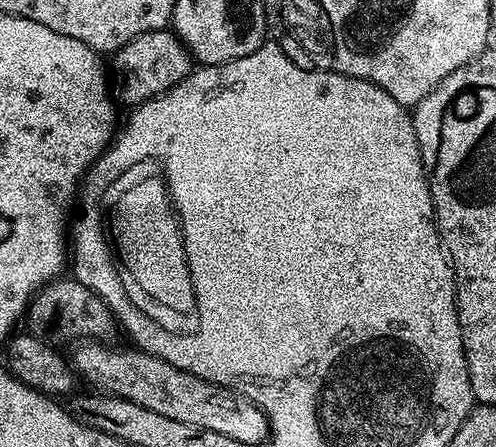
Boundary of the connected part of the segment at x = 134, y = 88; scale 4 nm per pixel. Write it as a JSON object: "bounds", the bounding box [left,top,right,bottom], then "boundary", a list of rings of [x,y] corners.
{"bounds":[114,27,194,107],"boundary":[[[168,27],[146,31],[133,41],[128,41],[124,48],[116,50],[114,60],[117,71],[128,76],[124,81],[124,90],[121,91],[119,100],[129,101],[129,106],[132,107],[165,93],[179,81],[186,79],[194,68],[187,45],[183,45],[180,38]]]}

